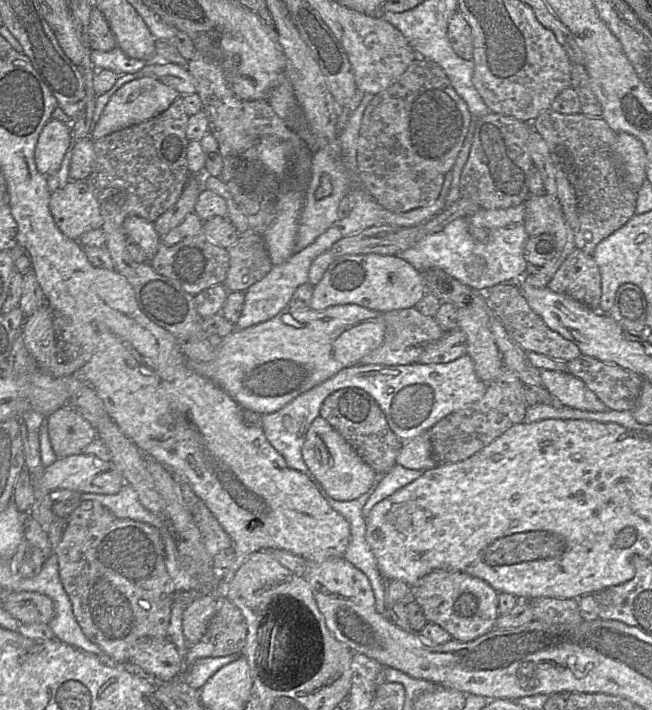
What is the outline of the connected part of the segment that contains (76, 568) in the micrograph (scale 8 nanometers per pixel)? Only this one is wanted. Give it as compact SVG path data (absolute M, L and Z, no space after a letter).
M88 500L82 501L80 505L65 519L66 526L63 536L56 549L59 566L59 576L71 604L73 614L80 625L84 635L93 643L98 645L113 663L125 663L130 661L132 649L139 641L146 639L165 639L170 624L172 607L176 590L173 581L167 571L165 562L165 548L162 534L156 527L130 519L116 517L109 509L99 502Z

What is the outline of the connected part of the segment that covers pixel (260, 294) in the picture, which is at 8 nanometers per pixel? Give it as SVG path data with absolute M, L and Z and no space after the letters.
M333 226L321 234L312 244L298 253L294 253L288 261L282 265L273 266L262 280L245 291L244 307L239 320L235 323L235 329L242 330L266 322L286 309L295 290L308 283L308 272L313 260L330 250L332 245L341 238L343 235L336 226Z

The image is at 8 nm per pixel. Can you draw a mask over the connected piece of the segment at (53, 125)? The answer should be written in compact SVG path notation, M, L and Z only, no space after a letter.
M51 118L42 129L35 147L37 170L46 177L56 173L69 147L73 147L71 127Z

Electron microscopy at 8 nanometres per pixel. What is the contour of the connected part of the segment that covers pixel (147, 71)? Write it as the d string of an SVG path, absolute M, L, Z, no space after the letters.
M147 62L147 64L138 71L138 78L151 77L170 86L177 91L179 97L196 93L194 78L187 71L186 66L156 62Z

